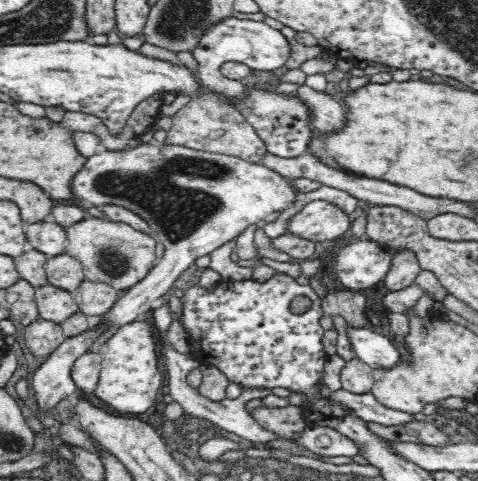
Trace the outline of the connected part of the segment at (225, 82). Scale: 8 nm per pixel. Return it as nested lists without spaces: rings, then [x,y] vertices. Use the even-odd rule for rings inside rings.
[[[229,17],[214,24],[198,40],[198,44],[190,51],[198,64],[199,83],[207,90],[214,90],[226,96],[238,98],[244,94],[245,86],[240,81],[230,80],[220,73],[222,64],[238,62],[246,64],[250,69],[273,71],[282,67],[290,56],[288,40],[278,30],[270,28],[264,22],[240,20]]]

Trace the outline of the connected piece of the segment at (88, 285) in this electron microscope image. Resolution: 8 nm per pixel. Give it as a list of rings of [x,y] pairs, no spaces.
[[[85,279],[73,293],[78,310],[91,319],[102,318],[119,299],[117,289],[103,282]]]

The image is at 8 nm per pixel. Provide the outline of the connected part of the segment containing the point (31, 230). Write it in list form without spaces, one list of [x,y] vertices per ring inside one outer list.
[[[50,219],[42,222],[24,222],[27,242],[32,248],[43,252],[47,258],[62,254],[66,250],[65,227]]]

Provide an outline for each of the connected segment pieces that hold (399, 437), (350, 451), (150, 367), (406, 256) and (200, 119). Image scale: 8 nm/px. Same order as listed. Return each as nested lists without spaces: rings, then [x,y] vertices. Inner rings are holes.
[[[412,421],[402,426],[384,426],[377,422],[366,422],[370,433],[386,440],[396,442],[414,442],[416,444],[427,444],[430,446],[444,446],[449,441],[449,436],[432,423],[423,421]]]
[[[308,424],[302,432],[298,432],[298,436],[286,439],[320,456],[363,455],[363,448],[359,444],[329,426]]]
[[[148,321],[122,324],[113,335],[100,346],[102,355],[101,375],[93,392],[118,414],[144,414],[154,404],[160,388],[162,374],[158,371],[156,336]]]
[[[400,248],[400,250],[395,250],[389,274],[384,278],[384,284],[391,291],[402,290],[412,286],[420,272],[421,267],[417,256],[407,248]]]
[[[216,93],[192,97],[186,105],[178,110],[172,117],[172,127],[168,130],[168,138],[165,143],[235,156],[251,163],[260,163],[262,156],[267,153],[266,145],[246,121],[246,117],[242,116],[234,105],[218,99]]]

